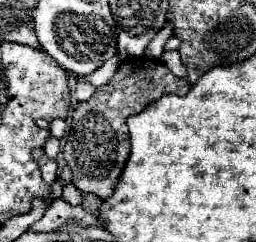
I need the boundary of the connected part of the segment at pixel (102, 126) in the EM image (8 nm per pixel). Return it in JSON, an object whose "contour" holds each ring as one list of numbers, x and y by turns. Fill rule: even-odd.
{"contour":[[134,59,128,61,128,65,120,65,106,85,98,87,88,101,80,101,72,111,70,131,62,149,66,165,72,169,72,183,84,193,94,193,100,199,108,199,114,193,130,155,126,119,144,111,150,103,164,95,172,93,184,97,188,91,188,81,172,75,160,61]]}

